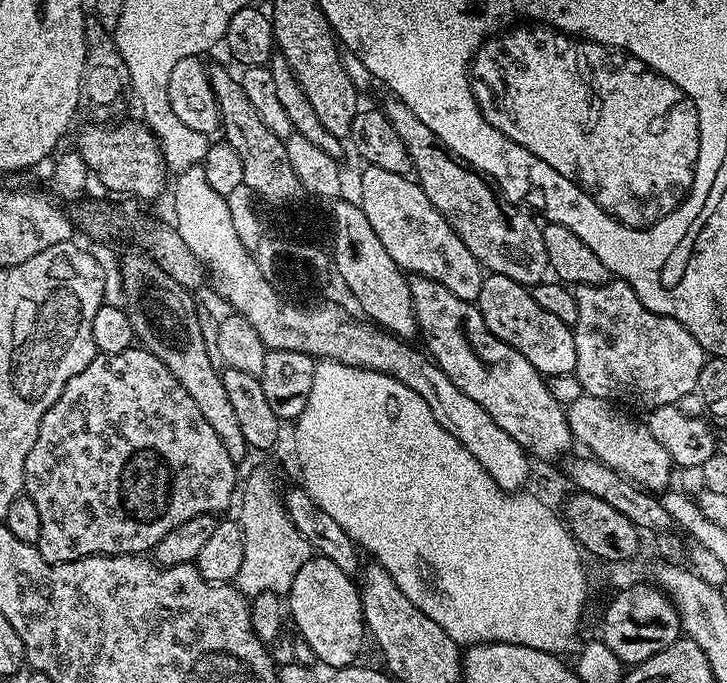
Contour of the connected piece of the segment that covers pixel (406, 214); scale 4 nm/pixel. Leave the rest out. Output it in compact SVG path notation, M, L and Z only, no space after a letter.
M371 166L365 167L360 177L360 209L378 236L378 242L382 242L386 254L390 254L400 271L412 276L425 276L446 286L446 290L458 298L476 301L482 290L485 269L481 268L474 254L466 250L466 242L458 238L430 198L426 198L419 183L405 174L394 174Z

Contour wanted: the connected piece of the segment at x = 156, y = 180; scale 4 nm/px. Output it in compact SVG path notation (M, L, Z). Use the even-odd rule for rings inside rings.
M136 120L116 124L113 128L92 122L89 128L81 130L74 148L86 162L89 173L100 179L102 187L121 192L124 196L137 196L140 200L156 200L163 194L164 187L165 192L169 187L170 169L156 136L147 124Z

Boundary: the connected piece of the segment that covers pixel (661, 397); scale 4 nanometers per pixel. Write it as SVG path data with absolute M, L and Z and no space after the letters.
M610 278L605 284L575 285L574 295L578 302L578 322L572 337L576 347L576 371L574 375L586 395L615 401L629 409L651 410L667 404L679 405L683 396L697 391L702 366L706 359L704 347L669 316L654 314L638 298L636 291L619 278Z

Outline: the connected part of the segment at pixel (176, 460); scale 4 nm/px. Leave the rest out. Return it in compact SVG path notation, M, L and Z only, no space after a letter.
M133 346L122 354L114 354L113 356L98 354L92 359L90 366L86 366L86 370L74 374L74 378L70 378L70 382L66 382L66 386L62 390L60 397L54 402L54 406L50 406L50 410L46 410L46 414L42 418L42 426L38 430L38 438L34 438L34 446L30 450L30 454L26 454L24 492L34 502L34 506L38 506L38 518L42 518L42 534L38 545L42 558L47 564L65 564L71 560L81 560L87 556L134 556L151 553L155 549L156 544L162 542L162 538L166 538L166 534L170 534L170 530L182 526L190 518L220 514L220 511L227 506L228 499L232 496L232 491L236 488L236 468L238 468L237 461L232 460L230 454L226 454L226 446L222 446L222 438L218 438L218 434L210 427L210 422L206 422L206 418L202 418L202 410L198 410L198 406L194 406L194 398L190 398L190 394L186 394L186 390L182 390L182 386L173 378L170 370L157 356L150 355L142 346Z

